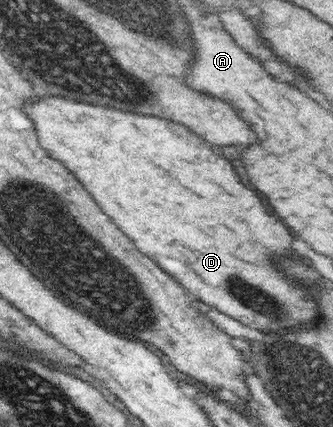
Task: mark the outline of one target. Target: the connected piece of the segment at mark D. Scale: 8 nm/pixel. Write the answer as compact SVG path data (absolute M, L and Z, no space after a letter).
M46 94L26 100L22 112L34 122L38 146L46 150L52 160L58 160L70 170L120 232L128 236L142 254L154 258L164 272L190 290L193 299L258 330L292 328L316 314L308 296L300 288L288 284L268 264L270 254L290 252L292 238L284 226L278 224L274 216L266 214L266 208L252 190L238 182L230 162L206 148L204 140L186 126L176 126L170 120L156 116L130 114L110 106Z

